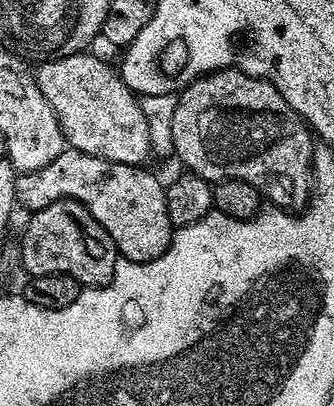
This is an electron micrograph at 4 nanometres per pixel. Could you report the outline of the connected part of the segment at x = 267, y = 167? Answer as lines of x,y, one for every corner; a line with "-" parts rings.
231,67
217,69
195,79
177,94
172,111
172,143
173,156
179,157
189,172
205,181
217,183
240,179
244,183
252,183
267,202
287,211
301,210
309,202
315,138
310,126
286,102
284,95
280,95
280,91
276,91
276,87
263,77
253,77

